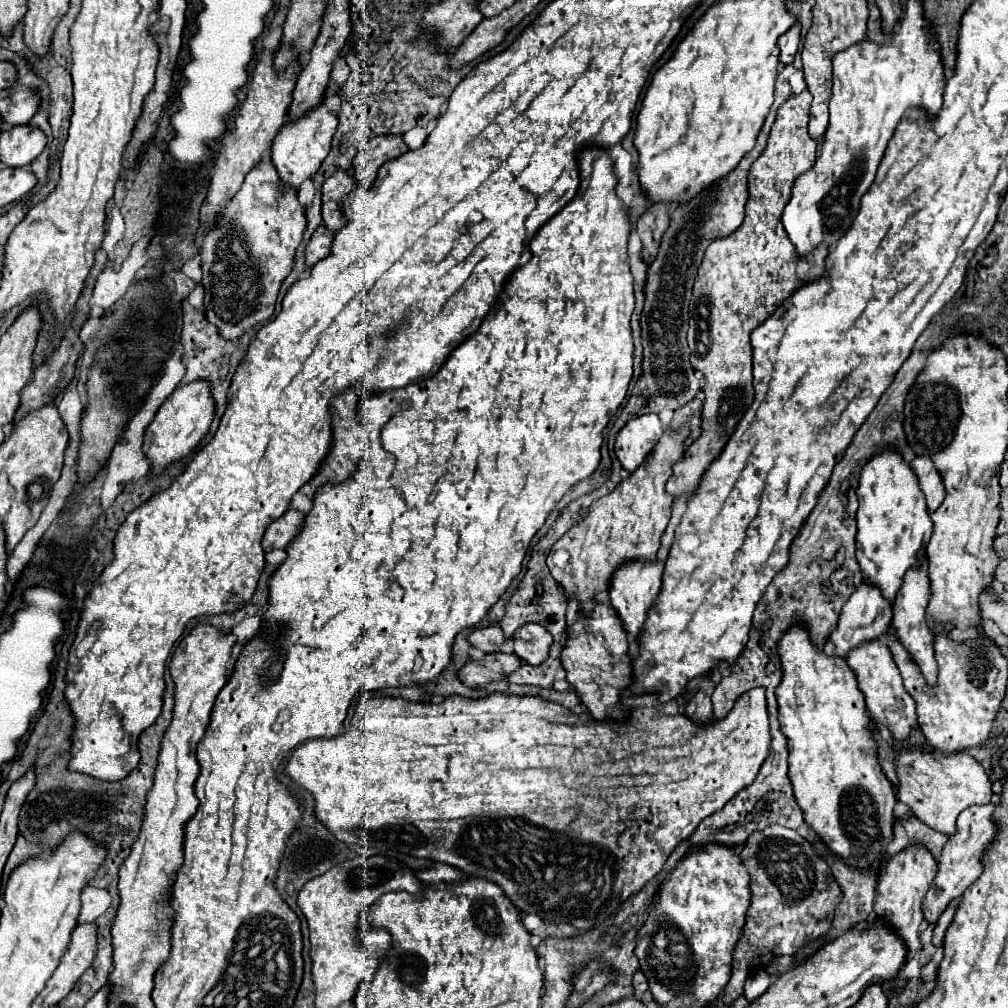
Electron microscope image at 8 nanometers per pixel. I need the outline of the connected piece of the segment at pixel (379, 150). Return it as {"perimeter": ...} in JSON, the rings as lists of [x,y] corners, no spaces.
{"perimeter":[[[377,136],[369,140],[369,144],[357,154],[355,158],[355,178],[359,182],[359,188],[371,188],[377,180],[377,170],[385,160],[397,158],[399,154],[405,154],[409,148],[403,140],[403,136]]]}

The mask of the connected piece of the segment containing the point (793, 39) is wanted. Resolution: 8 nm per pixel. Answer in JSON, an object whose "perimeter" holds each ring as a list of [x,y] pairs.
{"perimeter":[[[793,24],[781,38],[779,38],[779,60],[781,64],[791,64],[801,42],[801,24]]]}

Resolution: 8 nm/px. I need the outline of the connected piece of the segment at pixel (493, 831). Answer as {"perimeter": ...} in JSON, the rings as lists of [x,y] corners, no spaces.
{"perimeter":[[[751,688],[749,692],[741,694],[741,696],[735,700],[735,706],[731,708],[731,712],[729,712],[725,718],[721,718],[721,720],[709,720],[709,722],[705,722],[705,724],[695,724],[691,718],[687,718],[687,716],[679,710],[677,700],[659,702],[659,696],[657,696],[657,694],[641,694],[641,696],[629,696],[629,694],[625,694],[625,696],[623,696],[623,702],[625,702],[623,706],[625,706],[627,710],[631,708],[629,720],[627,720],[625,724],[621,724],[621,726],[619,726],[619,724],[615,726],[615,724],[607,724],[607,722],[593,720],[591,714],[589,714],[587,710],[583,710],[583,712],[581,712],[581,710],[567,710],[567,708],[563,708],[563,706],[559,706],[559,704],[555,704],[555,702],[543,700],[543,698],[533,700],[533,696],[491,694],[491,696],[479,698],[479,700],[461,698],[461,696],[449,696],[449,698],[445,698],[445,702],[441,702],[441,704],[431,704],[431,702],[407,702],[407,700],[389,698],[389,696],[367,698],[367,700],[363,700],[363,702],[357,706],[355,716],[353,716],[353,720],[351,720],[351,728],[349,728],[347,732],[343,732],[343,734],[339,734],[339,736],[335,736],[335,738],[317,738],[317,740],[309,740],[309,742],[297,746],[297,750],[291,754],[291,758],[289,758],[287,766],[285,766],[285,772],[287,772],[297,784],[301,784],[303,788],[307,788],[309,792],[315,794],[315,798],[317,798],[317,806],[315,806],[317,818],[319,818],[319,820],[335,834],[337,840],[347,842],[347,844],[361,844],[361,846],[367,846],[367,848],[389,848],[389,846],[391,846],[391,848],[395,848],[395,850],[399,850],[399,852],[403,852],[403,854],[415,856],[415,858],[429,858],[429,860],[435,860],[435,862],[453,864],[453,866],[457,866],[459,870],[463,870],[463,872],[469,874],[469,876],[485,878],[485,880],[497,884],[497,886],[505,892],[505,896],[507,896],[521,912],[533,912],[533,914],[539,914],[541,918],[549,918],[549,920],[553,920],[553,922],[569,922],[569,924],[573,924],[575,928],[579,928],[579,930],[585,932],[585,930],[591,930],[591,928],[599,926],[607,916],[613,914],[613,910],[615,910],[621,902],[625,902],[631,894],[639,892],[653,876],[657,876],[657,874],[661,872],[663,864],[667,862],[667,858],[671,856],[671,852],[675,850],[675,846],[677,846],[679,842],[687,840],[687,838],[695,832],[695,828],[699,826],[701,820],[705,820],[707,816],[719,812],[719,810],[721,810],[721,808],[723,808],[723,806],[725,806],[739,790],[747,788],[747,786],[755,780],[755,776],[757,776],[761,764],[765,762],[765,758],[769,756],[771,732],[769,732],[769,718],[767,718],[765,688]]]}

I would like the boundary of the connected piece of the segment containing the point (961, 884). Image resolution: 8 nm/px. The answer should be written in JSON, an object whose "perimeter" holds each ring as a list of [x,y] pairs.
{"perimeter":[[[983,804],[983,806],[969,806],[965,812],[957,818],[957,834],[949,838],[949,842],[943,848],[943,854],[939,858],[939,872],[933,880],[925,900],[923,900],[923,914],[927,922],[937,922],[941,912],[947,908],[947,904],[953,898],[961,898],[961,894],[969,888],[973,880],[979,878],[983,872],[983,858],[991,850],[991,844],[997,836],[997,822],[993,820],[997,804]]]}

